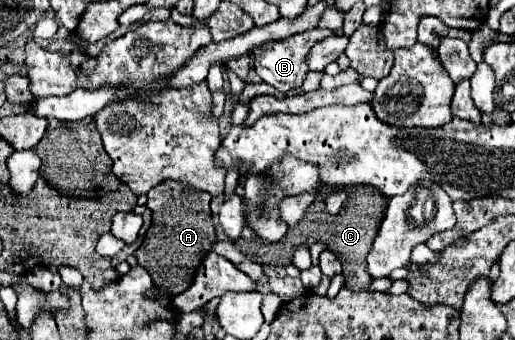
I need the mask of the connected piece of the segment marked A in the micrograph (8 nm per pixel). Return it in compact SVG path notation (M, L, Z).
M165 180L161 184L157 184L153 190L149 190L149 194L147 194L147 198L149 198L147 200L147 208L153 212L153 222L151 222L149 232L145 234L143 244L137 248L135 258L137 258L137 264L143 266L149 272L153 282L157 286L165 288L171 296L177 296L177 294L185 292L191 286L193 276L199 270L203 258L207 256L207 252L211 252L213 244L217 242L213 220L211 220L211 210L209 210L211 194L205 194L205 204L203 204L202 199L198 195L199 192L204 191L196 190L175 180Z

